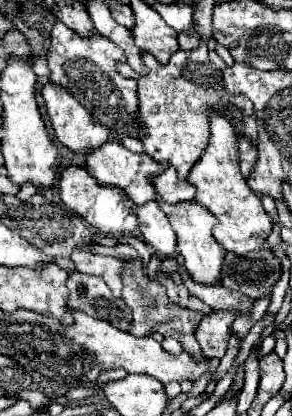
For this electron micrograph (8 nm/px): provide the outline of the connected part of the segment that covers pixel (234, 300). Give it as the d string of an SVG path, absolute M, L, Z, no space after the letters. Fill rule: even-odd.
M180 268L178 274L180 274L180 280L186 286L186 290L192 296L206 302L214 310L236 308L240 314L244 314L244 312L248 312L248 308L252 304L252 300L248 296L244 296L240 292L232 292L228 288L222 288L220 284L200 284L200 282L196 282L184 268Z

